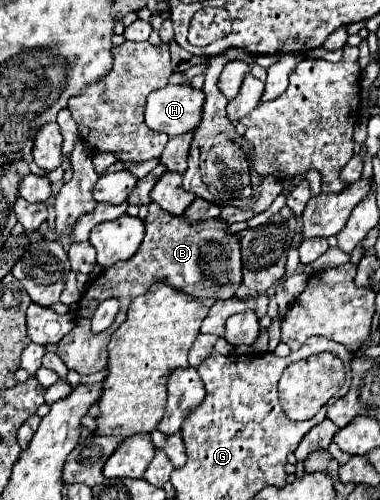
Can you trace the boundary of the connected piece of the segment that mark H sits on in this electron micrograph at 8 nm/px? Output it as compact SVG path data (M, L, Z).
M188 84L164 86L154 90L146 102L146 124L152 130L178 136L198 126L204 104L204 92Z

